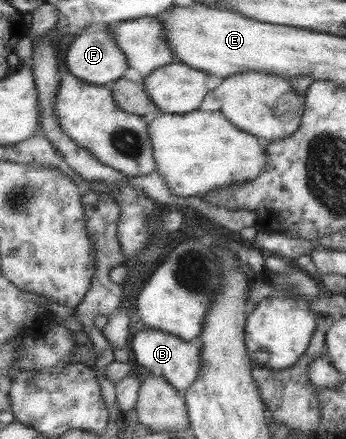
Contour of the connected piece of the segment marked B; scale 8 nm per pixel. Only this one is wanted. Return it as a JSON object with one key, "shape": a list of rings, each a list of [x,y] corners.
{"shape":[[[146,326],[131,335],[132,350],[136,356],[136,362],[144,366],[150,375],[165,378],[176,390],[184,394],[187,388],[196,380],[200,370],[200,347],[198,344],[182,340],[173,334],[161,330],[154,330]]]}

